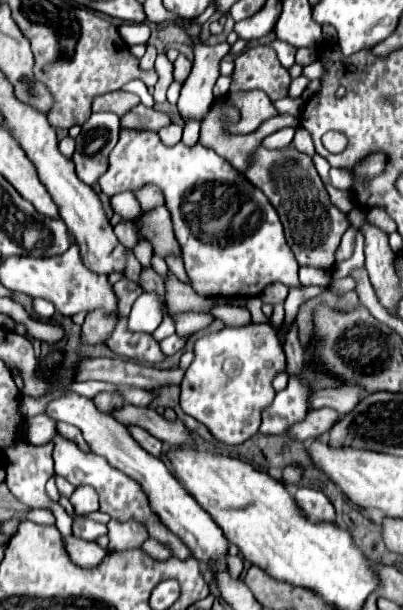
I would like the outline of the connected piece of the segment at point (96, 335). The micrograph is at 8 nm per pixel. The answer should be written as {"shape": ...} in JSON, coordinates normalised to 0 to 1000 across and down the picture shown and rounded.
{"shape":[[[253,508],[228,511],[213,518],[213,528],[203,531],[203,554],[218,564],[253,564],[258,554],[278,544],[278,534],[288,531],[283,521],[263,518]]]}

